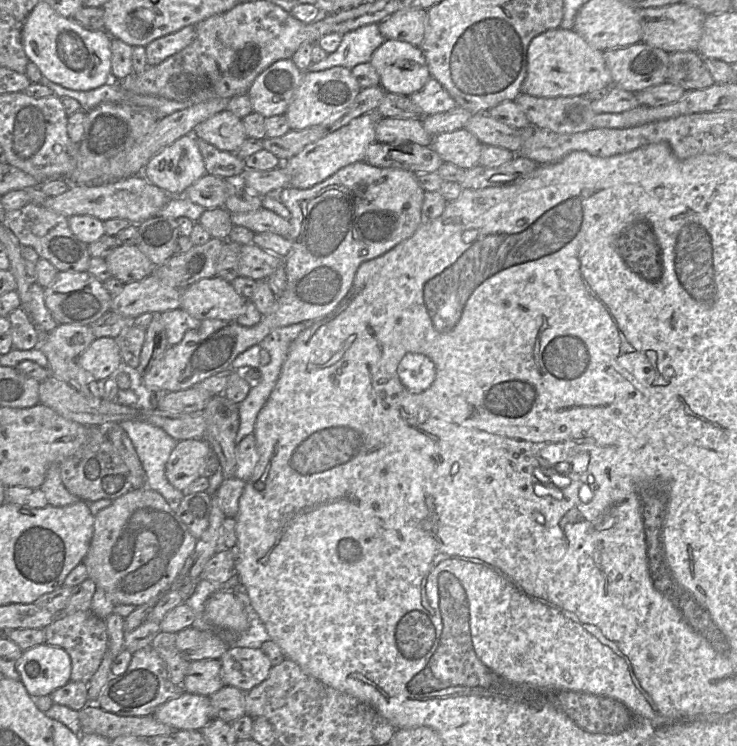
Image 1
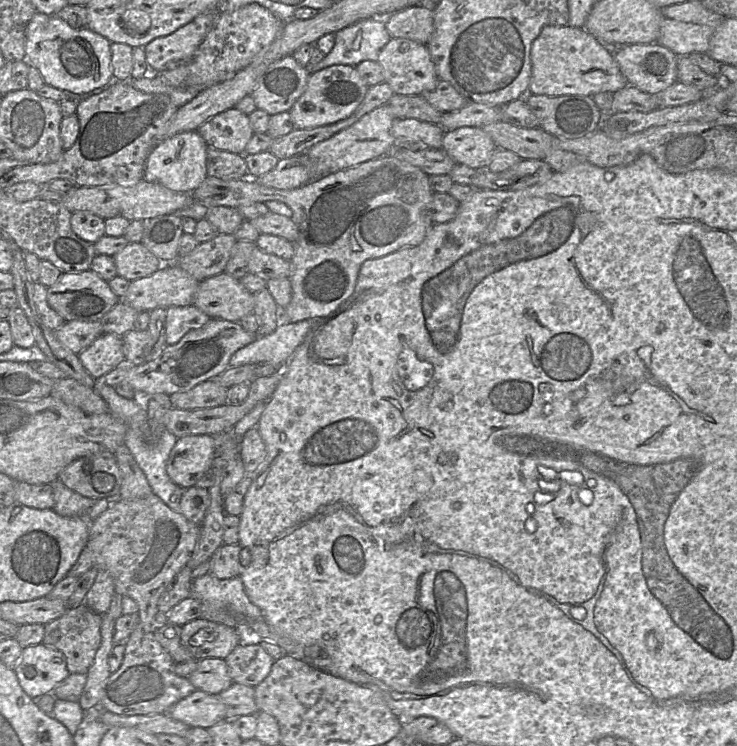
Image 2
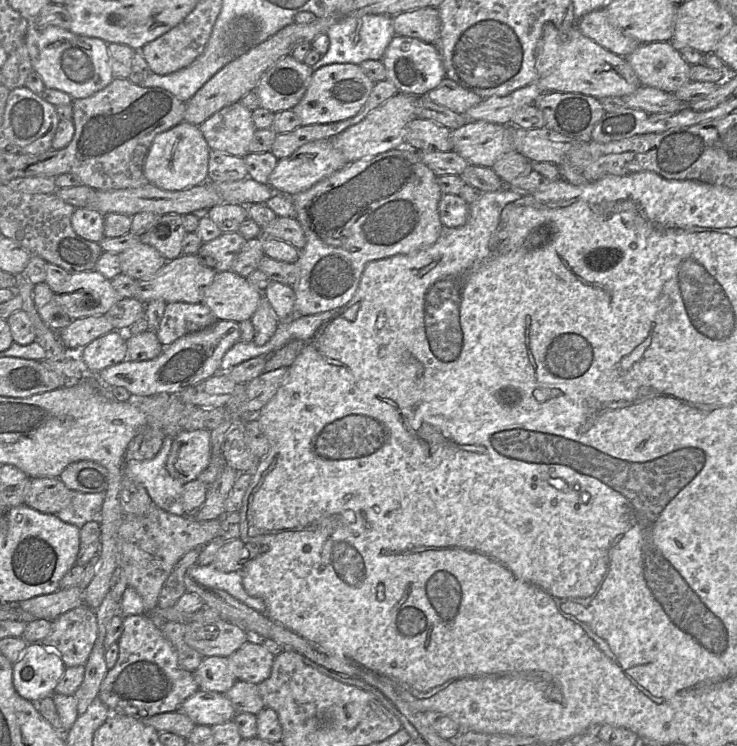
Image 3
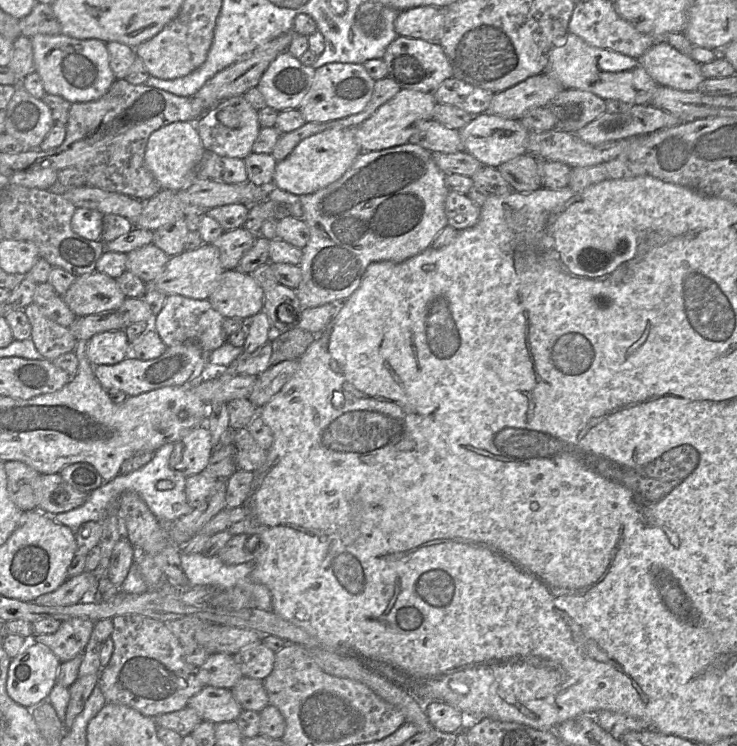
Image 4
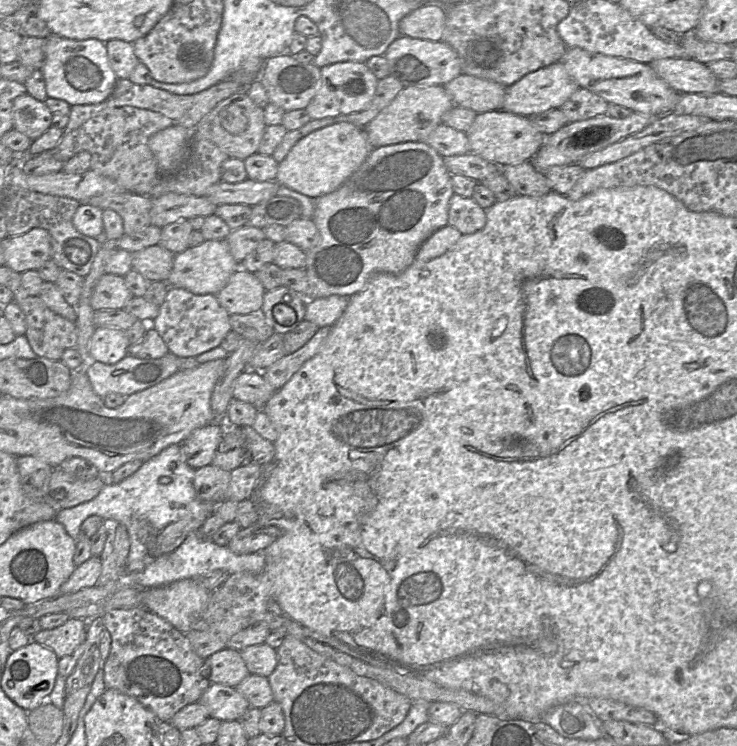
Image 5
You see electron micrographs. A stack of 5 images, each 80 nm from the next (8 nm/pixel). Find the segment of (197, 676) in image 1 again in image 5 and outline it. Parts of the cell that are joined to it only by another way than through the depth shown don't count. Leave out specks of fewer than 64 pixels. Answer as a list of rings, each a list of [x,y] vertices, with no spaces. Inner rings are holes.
[[[224,648],[205,660],[203,675],[212,684],[236,687],[250,675],[250,672],[240,651]]]

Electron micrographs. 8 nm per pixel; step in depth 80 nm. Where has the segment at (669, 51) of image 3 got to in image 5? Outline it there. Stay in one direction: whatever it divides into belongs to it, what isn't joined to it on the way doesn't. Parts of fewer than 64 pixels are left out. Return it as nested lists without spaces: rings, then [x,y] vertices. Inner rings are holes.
[[[665,58],[649,64],[656,74],[680,94],[719,93],[719,79],[710,68],[690,58]]]

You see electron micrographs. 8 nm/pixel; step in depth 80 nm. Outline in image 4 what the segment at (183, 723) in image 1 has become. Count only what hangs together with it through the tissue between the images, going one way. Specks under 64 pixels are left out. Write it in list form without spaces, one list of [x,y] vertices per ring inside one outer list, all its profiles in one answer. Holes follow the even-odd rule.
[[[205,686],[190,698],[187,706],[193,708],[203,721],[210,721],[215,725],[235,721],[243,711],[231,689],[212,686]]]

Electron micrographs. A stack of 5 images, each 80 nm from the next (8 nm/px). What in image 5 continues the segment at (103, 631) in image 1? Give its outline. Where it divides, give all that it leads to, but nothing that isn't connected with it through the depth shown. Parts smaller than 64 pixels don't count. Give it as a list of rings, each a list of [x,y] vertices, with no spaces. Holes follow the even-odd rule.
[[[69,618],[64,624],[49,630],[40,630],[32,640],[51,649],[58,658],[72,654],[84,643],[87,636],[88,621]]]

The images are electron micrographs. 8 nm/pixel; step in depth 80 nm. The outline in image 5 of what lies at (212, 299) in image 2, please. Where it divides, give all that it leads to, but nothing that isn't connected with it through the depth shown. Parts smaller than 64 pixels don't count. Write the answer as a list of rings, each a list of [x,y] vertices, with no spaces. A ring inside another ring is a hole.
[[[240,267],[217,293],[216,298],[229,315],[258,314],[265,292],[263,284],[254,273]]]

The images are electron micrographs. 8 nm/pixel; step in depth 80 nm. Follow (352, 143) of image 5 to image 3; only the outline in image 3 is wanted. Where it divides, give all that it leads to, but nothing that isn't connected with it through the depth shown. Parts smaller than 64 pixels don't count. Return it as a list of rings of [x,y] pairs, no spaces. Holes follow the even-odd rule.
[[[321,139],[321,140],[312,141],[298,148],[290,156],[284,159],[279,159],[276,164],[276,167],[274,168],[274,170],[269,176],[268,185],[278,193],[283,193],[285,195],[294,195],[309,189],[317,182],[330,176],[337,170],[344,167],[346,164],[347,162],[345,157],[338,149],[336,149],[333,146],[330,139]]]

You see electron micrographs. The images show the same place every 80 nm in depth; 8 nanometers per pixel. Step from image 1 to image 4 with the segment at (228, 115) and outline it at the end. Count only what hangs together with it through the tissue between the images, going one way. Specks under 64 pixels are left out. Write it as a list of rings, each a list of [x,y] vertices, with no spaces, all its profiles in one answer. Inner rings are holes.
[[[244,96],[226,99],[206,110],[195,126],[206,151],[242,160],[253,153],[253,144],[261,130],[258,111]],[[227,107],[234,107],[239,112],[240,125],[235,129],[226,127],[218,120],[218,113]]]

